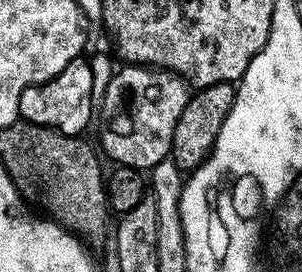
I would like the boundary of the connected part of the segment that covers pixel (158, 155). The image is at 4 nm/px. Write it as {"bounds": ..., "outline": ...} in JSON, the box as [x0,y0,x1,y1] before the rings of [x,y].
{"bounds":[97,65,189,173],"outline":[[[123,65],[120,68],[108,81],[107,88],[101,91],[103,108],[97,111],[98,146],[106,158],[108,155],[112,159],[112,164],[147,173],[171,154],[173,129],[177,129],[177,121],[185,110],[189,84],[180,75],[146,65]]]}

